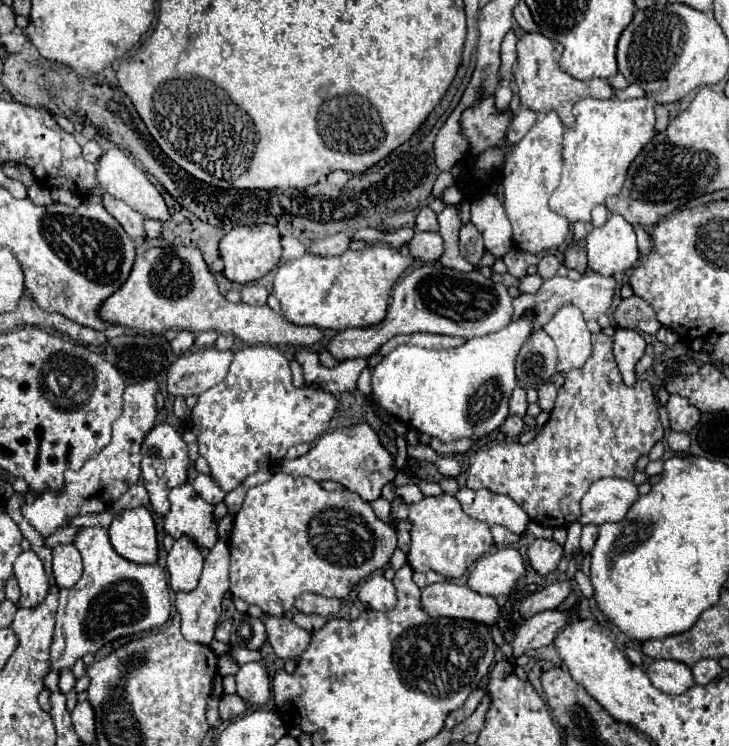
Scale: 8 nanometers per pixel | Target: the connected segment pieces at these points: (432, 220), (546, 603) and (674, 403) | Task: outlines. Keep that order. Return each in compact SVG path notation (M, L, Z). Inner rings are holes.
M424 206L424 208L418 212L418 216L416 216L416 228L418 228L418 230L430 230L430 232L438 230L436 214L434 214L428 206Z
M554 582L550 586L546 586L544 590L528 596L524 602L522 602L522 616L524 618L530 618L534 616L536 612L542 612L542 610L552 610L556 606L560 606L568 594L572 592L572 584L570 582Z
M672 394L668 404L668 416L670 416L670 428L674 432L690 432L698 420L700 420L700 412L696 406L692 406L686 398Z

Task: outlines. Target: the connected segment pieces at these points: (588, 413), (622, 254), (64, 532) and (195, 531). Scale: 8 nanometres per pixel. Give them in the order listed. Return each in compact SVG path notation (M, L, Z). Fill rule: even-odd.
M598 332L598 334L592 334L592 346L594 346L594 352L590 356L590 360L578 368L578 370L570 370L566 374L566 380L564 380L564 386L558 390L558 398L556 398L556 406L554 410L550 412L550 420L542 426L542 428L536 428L536 438L530 440L528 444L520 444L520 442L510 442L510 444L498 444L490 450L480 450L480 452L474 452L470 454L470 468L468 468L468 480L466 480L466 486L468 488L490 488L490 492L498 492L502 496L510 496L526 514L532 522L540 524L540 526L548 526L548 528L568 528L570 524L578 522L580 520L580 498L586 494L586 490L590 488L592 482L604 478L604 476L616 476L616 478L628 478L632 480L634 472L636 472L636 460L640 456L648 456L650 448L662 440L662 424L658 420L658 406L656 406L656 400L654 400L654 394L652 394L652 386L646 382L646 380L638 380L634 386L626 386L622 382L622 376L616 368L616 362L614 362L614 354L612 354L612 338L606 336L604 332ZM588 420L592 420L592 424L596 422L600 428L588 428Z
M612 214L604 226L586 236L586 252L588 268L602 276L624 272L640 258L634 228L620 214Z
M76 526L58 528L58 532L54 532L54 534L50 534L50 536L44 538L44 546L54 548L56 544L70 544L70 542L74 540L74 536L78 534L78 530L80 530L80 528L76 528Z
M190 482L172 488L168 500L170 500L170 512L164 518L164 532L170 534L174 540L190 536L190 540L194 540L198 548L208 548L208 550L214 548L214 544L218 542L218 522L214 518L214 504L202 500Z

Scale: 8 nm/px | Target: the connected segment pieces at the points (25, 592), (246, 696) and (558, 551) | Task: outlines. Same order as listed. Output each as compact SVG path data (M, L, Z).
M34 550L22 552L14 562L14 576L20 584L20 600L18 606L22 608L36 608L50 590L48 576L44 572L44 566Z
M244 664L236 674L238 696L250 704L266 704L270 698L270 680L262 664Z
M534 540L532 546L528 546L528 562L538 574L550 574L558 568L558 562L562 558L562 546L554 540Z

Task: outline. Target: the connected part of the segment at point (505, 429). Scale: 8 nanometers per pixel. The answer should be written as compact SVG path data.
M508 416L506 422L500 426L500 432L508 438L516 438L522 432L522 426L524 426L524 422L520 416Z

